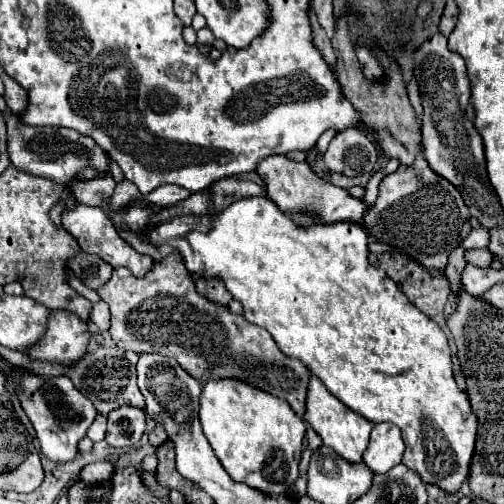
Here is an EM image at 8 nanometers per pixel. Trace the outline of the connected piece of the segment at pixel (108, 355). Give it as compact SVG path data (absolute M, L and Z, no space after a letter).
M114 346L114 348L98 348L96 352L86 354L76 366L62 370L58 374L66 374L70 376L70 380L74 382L74 386L96 406L96 410L100 414L108 414L114 408L120 406L138 406L144 408L144 396L140 392L140 388L136 386L136 368L126 360L124 350Z

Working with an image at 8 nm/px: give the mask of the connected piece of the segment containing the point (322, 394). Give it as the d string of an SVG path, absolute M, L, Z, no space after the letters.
M310 376L304 420L318 432L324 446L330 446L346 462L350 462L350 464L360 464L362 462L362 454L368 448L368 440L370 440L370 432L372 432L374 424L370 420L366 420L364 416L346 408L336 396L328 394L328 390L322 386L322 382L316 376Z

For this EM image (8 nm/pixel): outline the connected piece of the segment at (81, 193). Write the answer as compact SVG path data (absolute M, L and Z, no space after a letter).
M112 174L98 176L90 182L70 183L70 190L78 202L94 207L102 207L104 200L112 196L114 188L116 188L116 180L112 178Z

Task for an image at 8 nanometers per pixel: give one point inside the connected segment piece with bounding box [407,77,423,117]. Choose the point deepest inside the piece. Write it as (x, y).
(413, 91)

